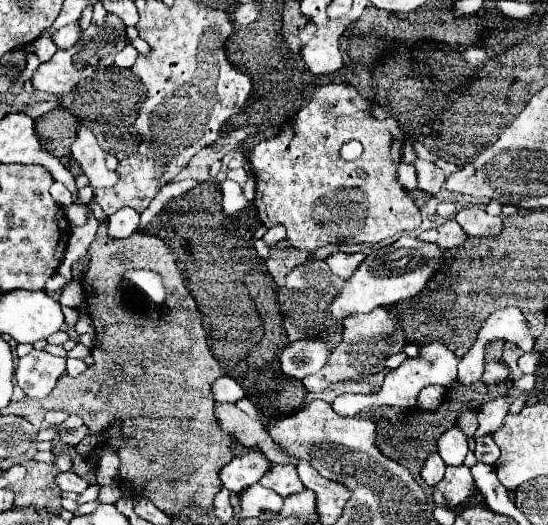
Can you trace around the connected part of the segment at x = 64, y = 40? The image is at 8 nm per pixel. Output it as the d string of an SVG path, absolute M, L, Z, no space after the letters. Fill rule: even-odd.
M73 22L73 24L67 24L67 26L59 28L59 30L55 30L51 38L53 38L53 42L55 42L55 46L59 50L67 50L67 48L77 44L79 36L81 36L81 28L79 28L77 22Z

